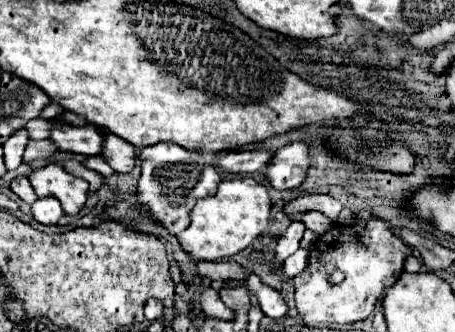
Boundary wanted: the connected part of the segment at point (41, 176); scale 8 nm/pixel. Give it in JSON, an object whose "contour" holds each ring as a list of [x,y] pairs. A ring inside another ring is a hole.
{"contour":[[[58,162],[32,170],[28,180],[34,192],[38,194],[38,198],[46,198],[46,196],[58,198],[66,214],[78,214],[86,202],[88,182],[84,178],[76,178]]]}

